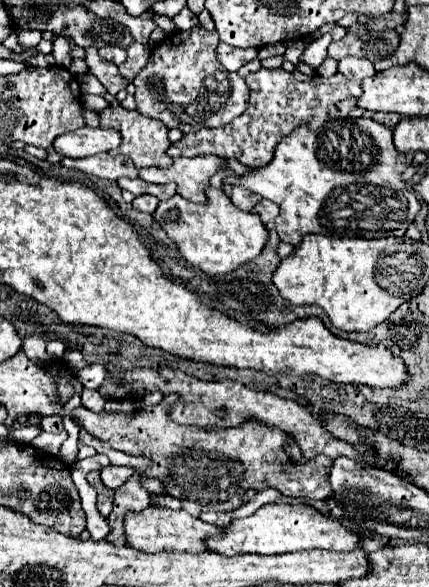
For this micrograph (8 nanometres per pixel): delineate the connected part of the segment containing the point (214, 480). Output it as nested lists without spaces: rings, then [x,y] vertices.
[[[168,395],[162,399],[162,403],[138,411],[132,417],[106,411],[96,415],[82,405],[72,413],[80,419],[82,427],[90,435],[98,437],[110,447],[126,455],[154,459],[148,469],[138,471],[138,475],[128,479],[124,487],[118,487],[114,491],[114,509],[108,517],[112,533],[106,537],[112,545],[126,545],[124,517],[128,513],[140,513],[148,507],[148,493],[140,483],[144,477],[160,479],[166,485],[168,493],[182,501],[182,509],[194,517],[206,511],[238,509],[248,489],[264,491],[272,487],[286,497],[302,497],[314,501],[324,501],[332,497],[332,487],[328,483],[328,471],[332,467],[330,457],[316,455],[312,459],[290,459],[286,453],[286,435],[280,429],[270,429],[256,421],[248,421],[234,429],[200,429],[178,425],[168,417],[168,409],[174,401],[176,395]]]

